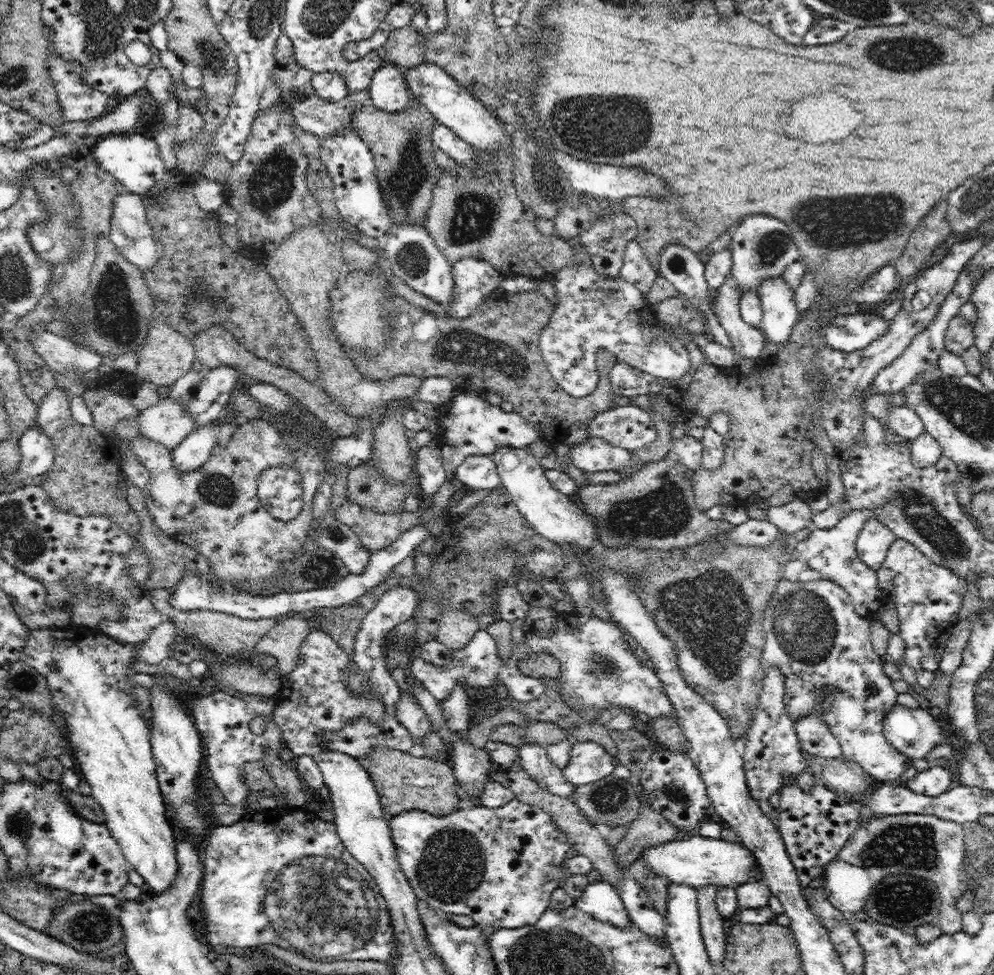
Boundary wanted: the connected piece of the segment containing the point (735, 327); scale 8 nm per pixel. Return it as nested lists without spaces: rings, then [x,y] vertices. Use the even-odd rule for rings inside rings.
[[[728,273],[726,280],[713,292],[712,308],[722,329],[730,337],[730,343],[742,359],[759,359],[764,348],[764,336],[760,328],[754,328],[742,319],[739,312],[741,294],[738,283],[734,281],[732,273]]]

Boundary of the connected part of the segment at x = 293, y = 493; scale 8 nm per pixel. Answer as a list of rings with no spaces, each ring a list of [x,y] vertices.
[[[291,466],[264,470],[258,480],[257,495],[269,515],[276,520],[292,520],[303,510],[301,476]]]

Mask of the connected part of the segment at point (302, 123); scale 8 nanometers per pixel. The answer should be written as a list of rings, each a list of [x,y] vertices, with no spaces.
[[[282,32],[278,37],[275,53],[275,63],[271,70],[271,80],[280,88],[281,99],[278,103],[287,107],[292,113],[292,118],[295,120],[295,124],[307,133],[312,133],[318,138],[329,137],[333,134],[341,133],[342,129],[349,127],[351,114],[368,102],[371,102],[371,97],[367,88],[358,92],[351,92],[338,103],[328,103],[328,101],[322,101],[316,94],[314,87],[311,83],[313,72],[302,68],[295,59],[292,50],[291,40],[287,37],[287,34]]]

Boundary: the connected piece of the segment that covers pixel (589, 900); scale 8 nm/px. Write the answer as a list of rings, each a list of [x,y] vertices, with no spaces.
[[[606,880],[589,883],[582,896],[574,902],[589,917],[624,929],[631,924],[628,912],[618,890]]]

